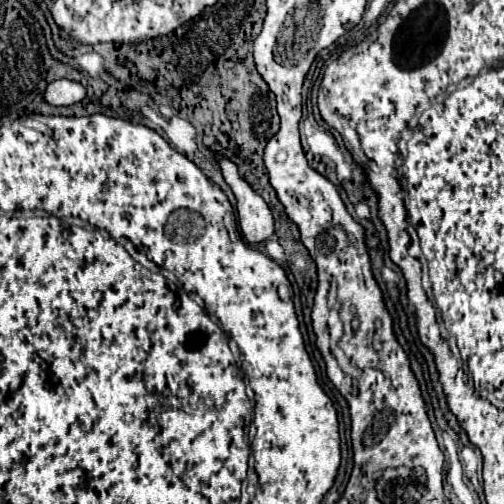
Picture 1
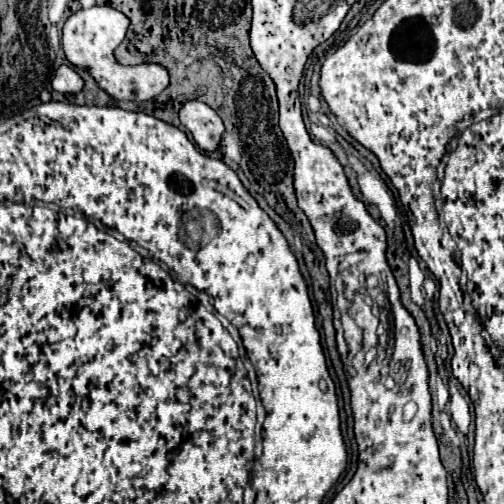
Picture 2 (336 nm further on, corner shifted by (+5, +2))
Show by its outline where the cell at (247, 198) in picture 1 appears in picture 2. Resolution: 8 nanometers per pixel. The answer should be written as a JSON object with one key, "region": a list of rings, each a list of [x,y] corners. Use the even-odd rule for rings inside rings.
{"region":[[[190,100],[180,110],[180,122],[190,130],[198,148],[204,152],[214,152],[220,148],[224,136],[222,118],[204,102]]]}

